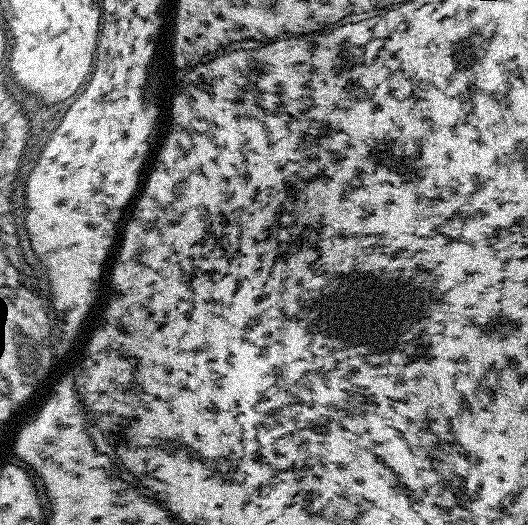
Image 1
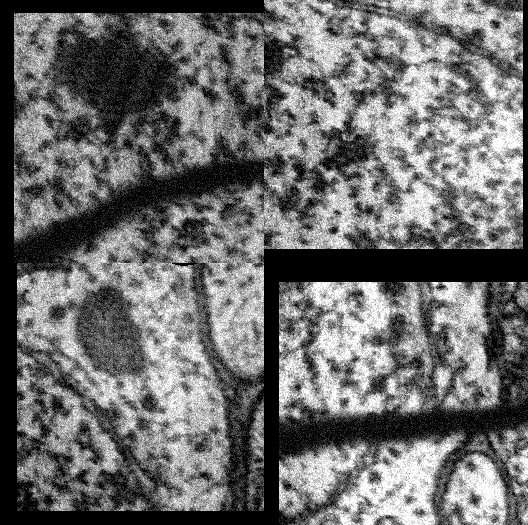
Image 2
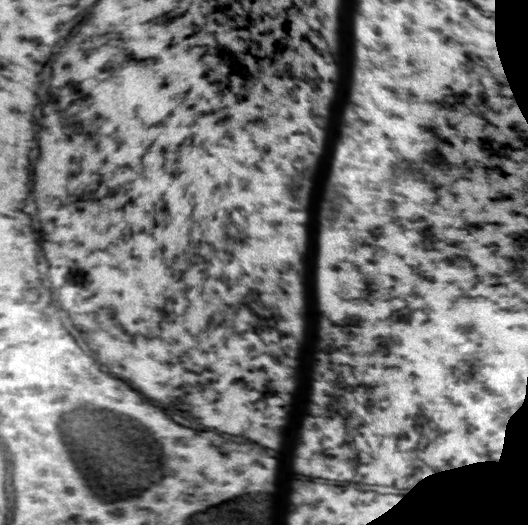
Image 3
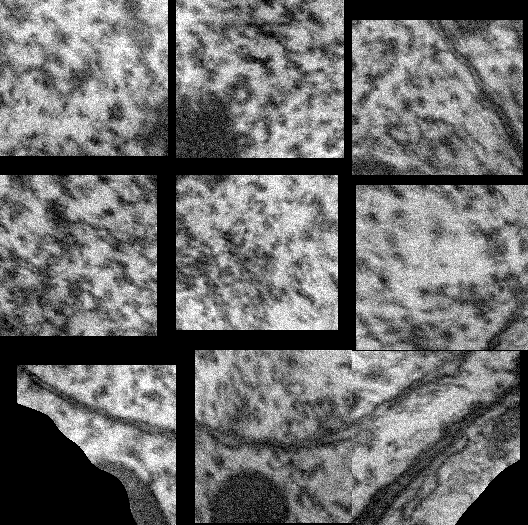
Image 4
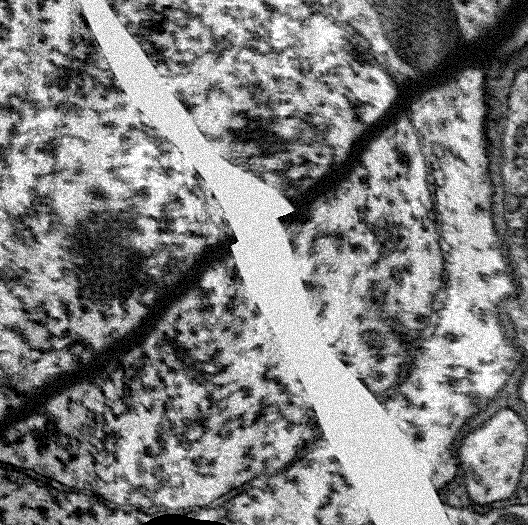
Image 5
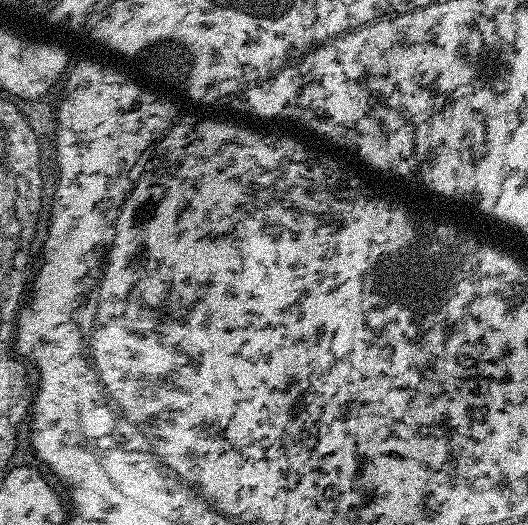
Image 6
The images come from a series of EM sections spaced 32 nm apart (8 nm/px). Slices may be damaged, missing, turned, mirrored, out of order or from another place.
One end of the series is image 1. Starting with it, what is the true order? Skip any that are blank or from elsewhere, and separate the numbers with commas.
1, 2, 6, 4, 3, 5

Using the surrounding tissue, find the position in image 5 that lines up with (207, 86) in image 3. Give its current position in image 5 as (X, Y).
(216, 338)

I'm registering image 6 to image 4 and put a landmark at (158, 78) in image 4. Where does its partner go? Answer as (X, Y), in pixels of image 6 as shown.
(475, 280)

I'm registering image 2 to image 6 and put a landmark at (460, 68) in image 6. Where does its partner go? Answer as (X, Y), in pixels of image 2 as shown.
(298, 60)

